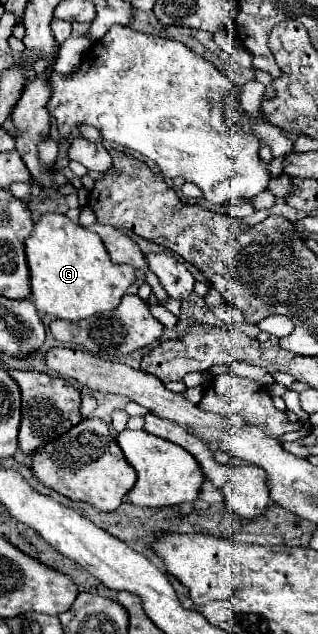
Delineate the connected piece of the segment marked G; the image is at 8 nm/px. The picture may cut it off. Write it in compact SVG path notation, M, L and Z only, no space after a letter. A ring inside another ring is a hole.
M44 213L34 223L24 247L30 269L32 301L40 313L54 319L78 321L112 311L136 281L136 271L130 265L114 265L110 261L98 235L60 213Z

